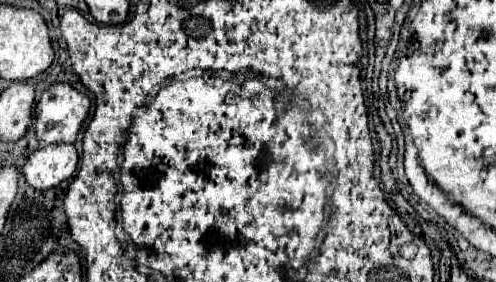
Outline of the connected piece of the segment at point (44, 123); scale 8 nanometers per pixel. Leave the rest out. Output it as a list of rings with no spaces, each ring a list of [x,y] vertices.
[[[69,84],[49,86],[35,106],[35,136],[45,144],[75,142],[91,100]]]

